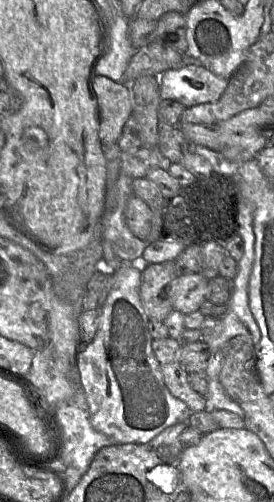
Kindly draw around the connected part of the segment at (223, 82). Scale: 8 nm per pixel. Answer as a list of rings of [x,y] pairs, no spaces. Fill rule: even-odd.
[[[184,65],[159,76],[160,97],[177,101],[186,108],[212,103],[221,97],[228,82],[229,79],[221,78],[203,66]]]

